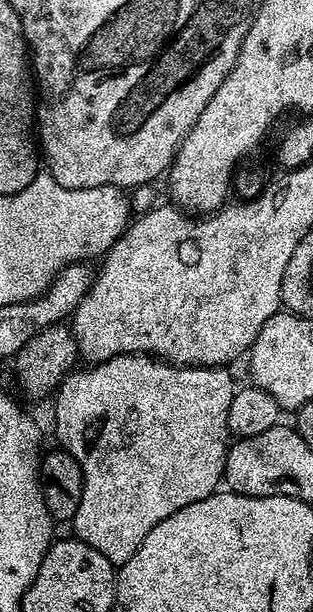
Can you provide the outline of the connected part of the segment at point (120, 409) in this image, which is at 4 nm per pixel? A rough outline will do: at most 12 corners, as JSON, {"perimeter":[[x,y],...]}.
{"perimeter":[[120,354],[66,374],[72,533],[119,568],[222,485],[233,378]]}

